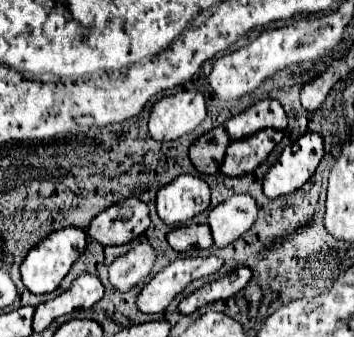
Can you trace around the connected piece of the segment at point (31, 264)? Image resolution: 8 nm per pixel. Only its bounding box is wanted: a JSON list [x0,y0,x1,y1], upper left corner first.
[21,226,87,294]

